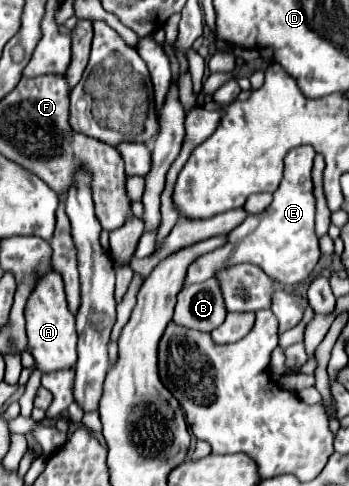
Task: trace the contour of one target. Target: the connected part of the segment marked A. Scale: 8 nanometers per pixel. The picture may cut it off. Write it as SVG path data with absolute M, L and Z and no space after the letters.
M52 271L48 275L44 275L34 291L28 297L26 309L26 331L28 331L28 347L30 353L36 359L36 367L42 373L50 373L50 371L58 371L58 369L68 369L76 363L76 329L74 329L74 313L68 309L66 303L66 295L64 295L64 281L62 277Z

